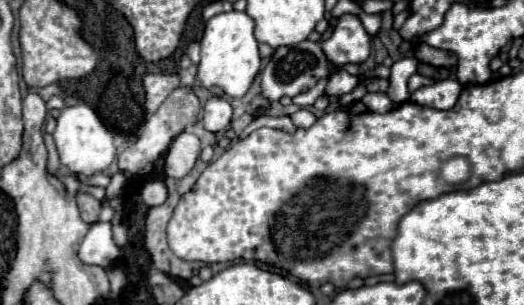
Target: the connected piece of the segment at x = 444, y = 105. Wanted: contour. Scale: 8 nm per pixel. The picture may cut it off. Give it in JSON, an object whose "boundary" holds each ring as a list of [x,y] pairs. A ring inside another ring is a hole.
{"boundary":[[[443,79],[443,81],[437,81],[433,85],[417,89],[409,99],[413,103],[427,105],[427,107],[433,107],[433,109],[451,109],[459,99],[461,89],[463,89],[463,85],[459,81]]]}

